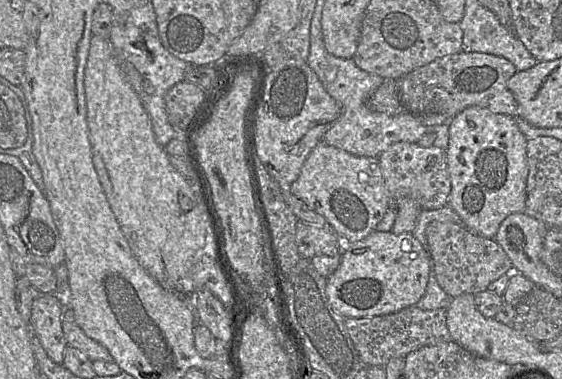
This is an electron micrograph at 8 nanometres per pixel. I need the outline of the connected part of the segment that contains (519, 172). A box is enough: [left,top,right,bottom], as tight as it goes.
[445,106,529,239]

